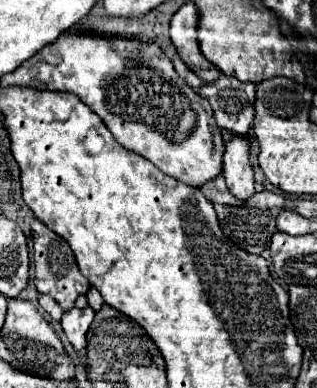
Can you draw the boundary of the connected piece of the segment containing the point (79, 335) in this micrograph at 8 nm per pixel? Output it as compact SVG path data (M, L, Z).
M73 307L69 313L63 313L63 321L61 321L65 337L69 339L69 343L73 345L73 349L77 351L77 355L81 357L85 367L89 367L89 363L85 359L85 335L93 321L93 315L95 315L95 311L91 307L87 307L87 309Z

